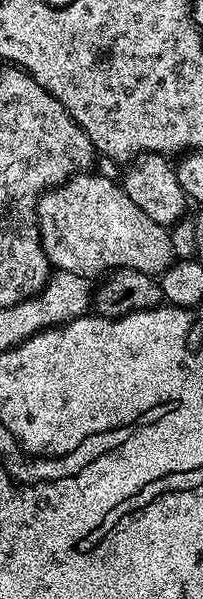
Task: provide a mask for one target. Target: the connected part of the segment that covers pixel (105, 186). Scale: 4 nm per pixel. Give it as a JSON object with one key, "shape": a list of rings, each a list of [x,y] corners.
{"shape":[[[89,172],[78,173],[63,185],[43,193],[38,200],[38,234],[53,268],[72,271],[91,279],[97,278],[97,273],[106,275],[116,269],[135,269],[161,275],[175,260],[167,226],[148,219],[148,215],[144,215],[144,211],[140,211],[140,207],[128,199],[117,180],[90,176]]]}

